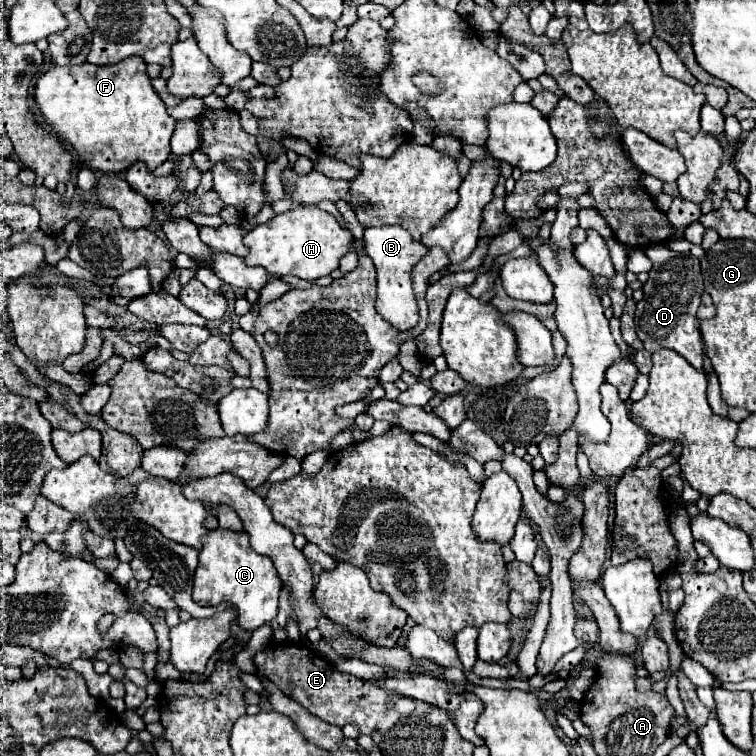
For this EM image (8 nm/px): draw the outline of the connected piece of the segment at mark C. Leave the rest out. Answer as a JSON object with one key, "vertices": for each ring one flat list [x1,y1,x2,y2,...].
{"vertices":[[216,528,210,530,210,536,206,536,202,542,204,546,198,556,200,562,194,574,192,600,200,606,218,606,222,602,236,606,240,614,240,626,250,632,272,622,278,614,278,596,282,590,272,560,254,552,246,532]]}

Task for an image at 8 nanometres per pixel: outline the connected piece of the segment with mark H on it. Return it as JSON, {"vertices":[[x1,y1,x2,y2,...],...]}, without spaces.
{"vertices":[[296,206,288,212,276,214,272,220,258,224,244,236,244,244,250,248,246,264,264,266,274,276,292,274,304,280,316,280,338,268,338,260,348,252,352,234,344,230,332,214,318,206]]}

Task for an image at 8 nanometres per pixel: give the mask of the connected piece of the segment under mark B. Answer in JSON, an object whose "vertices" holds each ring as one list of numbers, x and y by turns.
{"vertices":[[398,224,394,226,380,226,380,228,366,228,364,232,364,250,372,258,378,274,378,298,376,310,398,330,410,330,418,322,418,306,412,292,412,266,428,252,426,246,412,240,412,236]]}

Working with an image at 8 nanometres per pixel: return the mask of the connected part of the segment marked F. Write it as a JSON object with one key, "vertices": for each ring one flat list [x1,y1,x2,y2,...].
{"vertices":[[138,56,126,58,112,66,94,66,90,62,64,68,54,66,38,76,34,102,52,132,58,134,60,140,68,142,76,150,76,154,96,172,118,174,122,170,128,170,130,164,136,162,144,162,152,172,156,166,170,158,170,138,174,134,176,120,166,112,166,106,154,92,146,74,146,62,138,60]]}

